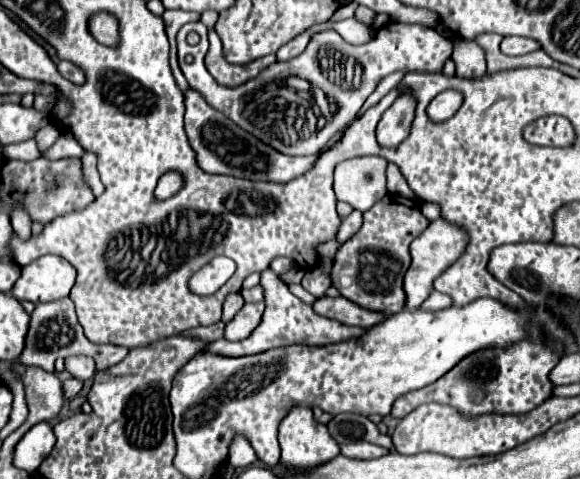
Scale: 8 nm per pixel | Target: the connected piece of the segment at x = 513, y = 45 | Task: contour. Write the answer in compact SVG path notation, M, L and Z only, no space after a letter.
M504 37L502 39L502 53L506 55L526 55L530 51L534 51L538 45L538 41L534 39L528 39L528 37Z

